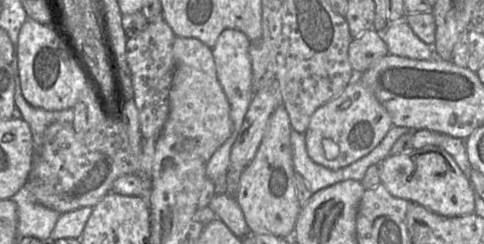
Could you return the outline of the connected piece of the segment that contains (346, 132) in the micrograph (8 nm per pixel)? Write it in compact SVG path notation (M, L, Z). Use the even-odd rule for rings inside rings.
M358 78L312 115L304 133L306 150L317 164L337 170L369 154L393 126L391 117L375 95Z

